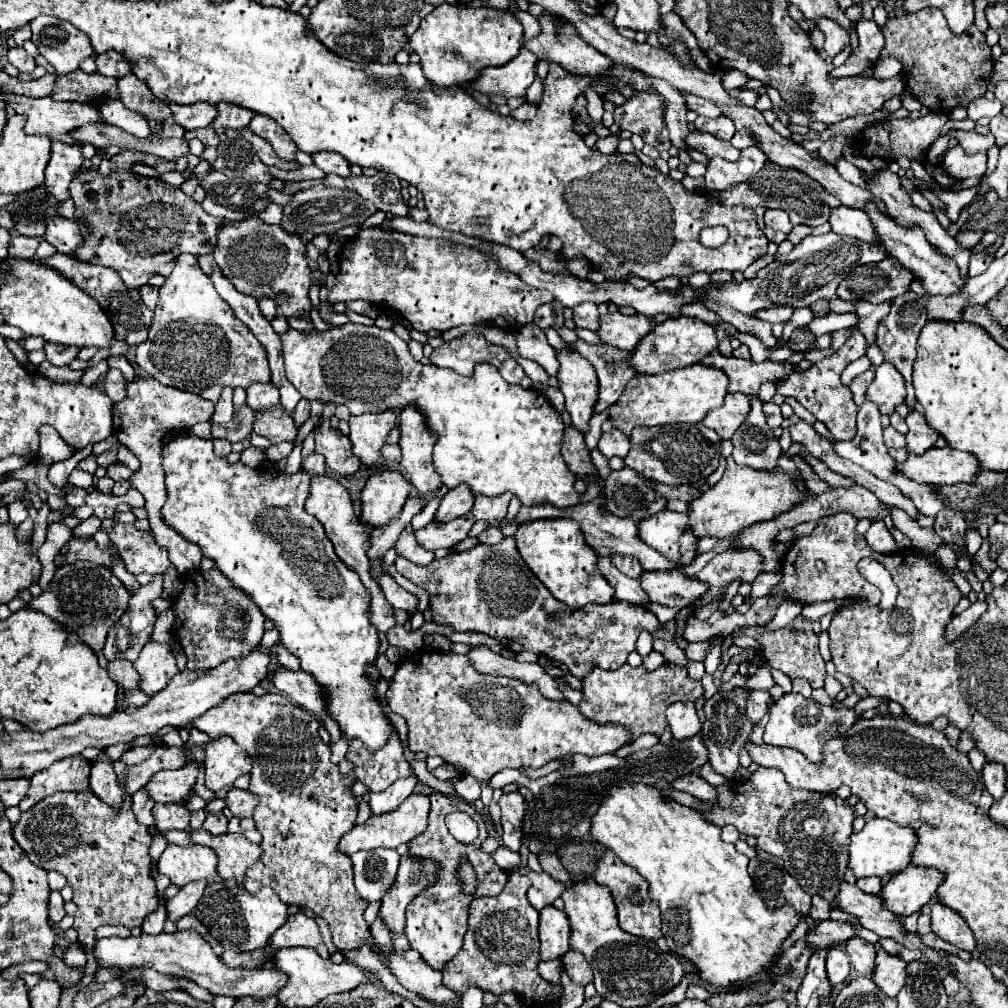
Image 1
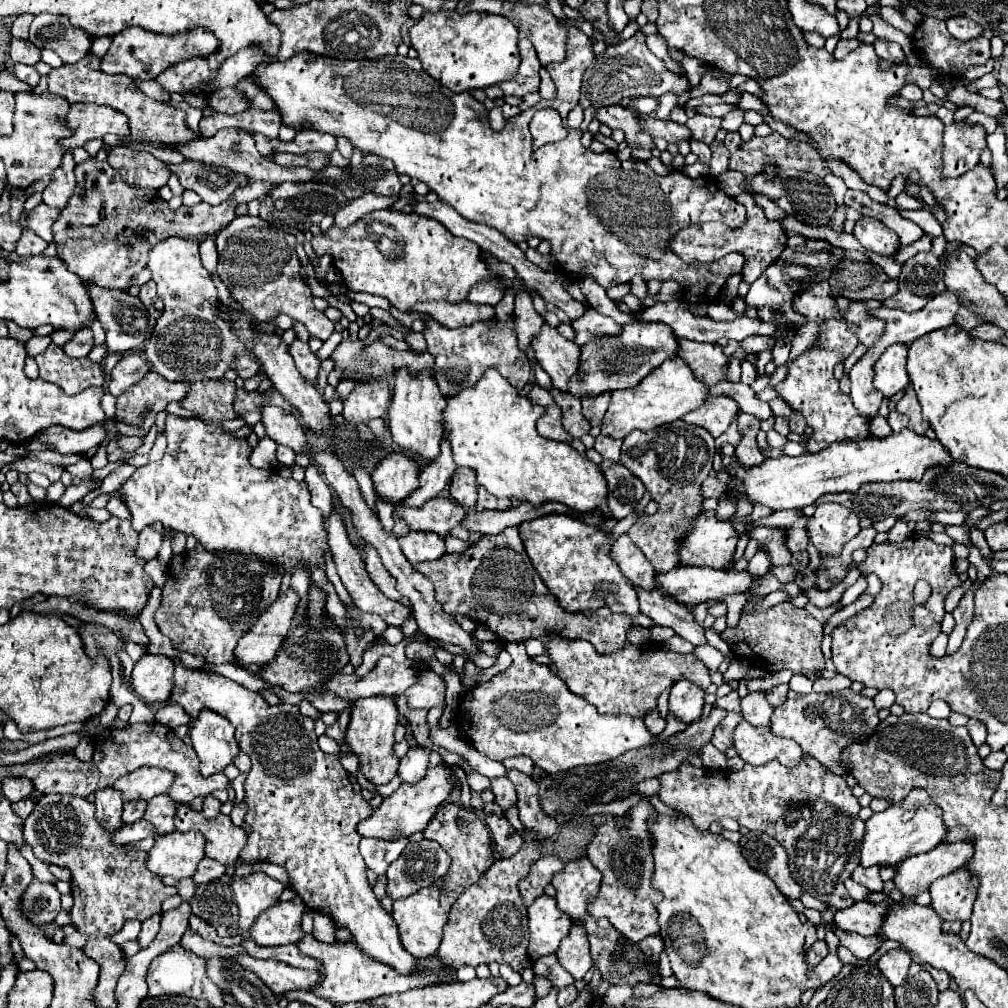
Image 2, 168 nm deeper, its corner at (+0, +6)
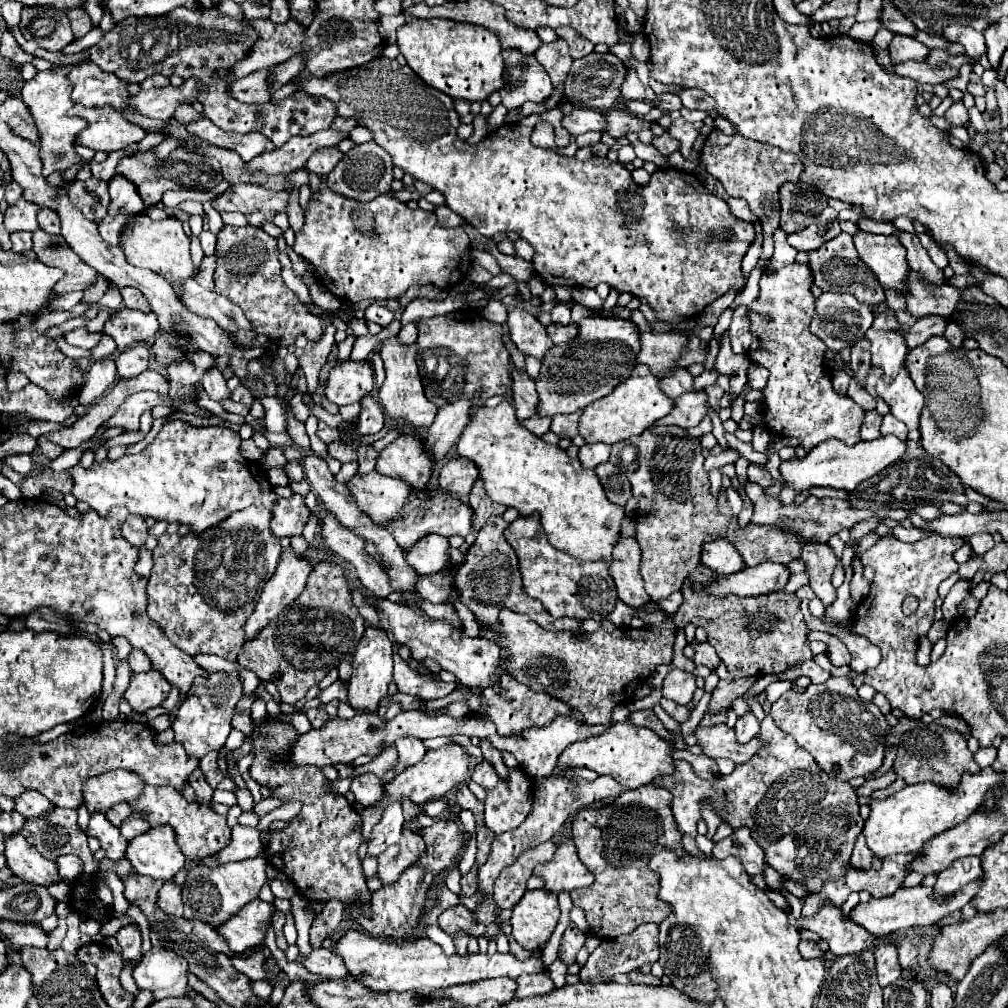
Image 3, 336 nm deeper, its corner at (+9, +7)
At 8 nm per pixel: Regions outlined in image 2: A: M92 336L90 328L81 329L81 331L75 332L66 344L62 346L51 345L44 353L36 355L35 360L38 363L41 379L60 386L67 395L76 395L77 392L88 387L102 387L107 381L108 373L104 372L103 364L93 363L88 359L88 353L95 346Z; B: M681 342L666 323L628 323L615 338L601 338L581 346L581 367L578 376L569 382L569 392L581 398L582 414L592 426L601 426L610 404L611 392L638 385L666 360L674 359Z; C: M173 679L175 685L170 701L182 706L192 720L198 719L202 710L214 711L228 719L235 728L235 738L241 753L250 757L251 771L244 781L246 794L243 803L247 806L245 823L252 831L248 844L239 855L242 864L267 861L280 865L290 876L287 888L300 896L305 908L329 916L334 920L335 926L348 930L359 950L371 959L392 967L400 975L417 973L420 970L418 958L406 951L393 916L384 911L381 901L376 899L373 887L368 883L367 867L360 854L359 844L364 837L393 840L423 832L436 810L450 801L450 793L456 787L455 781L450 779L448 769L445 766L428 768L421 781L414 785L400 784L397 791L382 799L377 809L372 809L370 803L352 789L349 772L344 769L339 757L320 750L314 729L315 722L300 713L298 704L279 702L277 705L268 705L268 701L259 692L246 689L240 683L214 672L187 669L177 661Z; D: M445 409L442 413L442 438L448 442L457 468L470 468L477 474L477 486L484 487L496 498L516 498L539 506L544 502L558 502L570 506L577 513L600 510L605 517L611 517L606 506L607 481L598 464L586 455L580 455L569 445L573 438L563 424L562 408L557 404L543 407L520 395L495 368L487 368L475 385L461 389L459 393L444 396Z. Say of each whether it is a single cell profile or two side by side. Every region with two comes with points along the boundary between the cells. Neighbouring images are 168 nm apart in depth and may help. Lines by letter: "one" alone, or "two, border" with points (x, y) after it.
A: two, border (61, 346), (63, 352), (72, 357), (87, 356)
B: two, border (610, 392), (605, 390), (597, 394), (584, 395), (581, 398)
C: two, border (374, 809), (356, 826), (357, 833), (361, 837)
D: two, border (547, 407), (545, 413), (536, 422), (537, 432), (547, 438), (568, 443)

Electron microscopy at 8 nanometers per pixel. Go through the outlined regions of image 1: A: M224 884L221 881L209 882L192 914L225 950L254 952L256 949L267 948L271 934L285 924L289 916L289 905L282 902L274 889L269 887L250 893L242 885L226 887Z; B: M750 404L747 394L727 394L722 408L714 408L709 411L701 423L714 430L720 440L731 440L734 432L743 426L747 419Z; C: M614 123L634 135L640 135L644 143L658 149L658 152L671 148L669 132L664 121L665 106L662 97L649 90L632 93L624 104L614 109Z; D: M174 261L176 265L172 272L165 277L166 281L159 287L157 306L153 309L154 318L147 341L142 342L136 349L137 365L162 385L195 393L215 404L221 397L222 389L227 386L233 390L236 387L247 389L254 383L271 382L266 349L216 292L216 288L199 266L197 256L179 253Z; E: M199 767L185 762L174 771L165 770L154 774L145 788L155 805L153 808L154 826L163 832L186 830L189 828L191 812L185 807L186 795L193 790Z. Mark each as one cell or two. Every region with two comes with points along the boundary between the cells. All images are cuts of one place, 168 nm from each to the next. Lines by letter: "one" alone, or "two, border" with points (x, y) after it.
A: one
B: one
C: one
D: one
E: two, border (155, 803), (170, 802), (184, 803)

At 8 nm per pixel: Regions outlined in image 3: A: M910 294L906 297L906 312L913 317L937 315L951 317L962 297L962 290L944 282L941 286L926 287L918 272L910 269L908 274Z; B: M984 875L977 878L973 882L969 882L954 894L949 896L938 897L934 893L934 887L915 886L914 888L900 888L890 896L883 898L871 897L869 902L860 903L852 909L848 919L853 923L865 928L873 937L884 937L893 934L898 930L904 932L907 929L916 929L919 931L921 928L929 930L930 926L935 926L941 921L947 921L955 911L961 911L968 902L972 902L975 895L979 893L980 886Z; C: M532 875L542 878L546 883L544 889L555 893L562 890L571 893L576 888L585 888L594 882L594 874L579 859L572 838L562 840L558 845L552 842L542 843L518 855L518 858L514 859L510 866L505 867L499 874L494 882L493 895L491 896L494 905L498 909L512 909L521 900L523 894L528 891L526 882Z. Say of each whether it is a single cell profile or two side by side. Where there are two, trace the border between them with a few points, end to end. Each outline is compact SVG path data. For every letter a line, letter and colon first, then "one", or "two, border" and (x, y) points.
A: one
B: one
C: two, border (556, 845), (552, 856), (547, 861), (539, 863), (533, 869), (533, 874)

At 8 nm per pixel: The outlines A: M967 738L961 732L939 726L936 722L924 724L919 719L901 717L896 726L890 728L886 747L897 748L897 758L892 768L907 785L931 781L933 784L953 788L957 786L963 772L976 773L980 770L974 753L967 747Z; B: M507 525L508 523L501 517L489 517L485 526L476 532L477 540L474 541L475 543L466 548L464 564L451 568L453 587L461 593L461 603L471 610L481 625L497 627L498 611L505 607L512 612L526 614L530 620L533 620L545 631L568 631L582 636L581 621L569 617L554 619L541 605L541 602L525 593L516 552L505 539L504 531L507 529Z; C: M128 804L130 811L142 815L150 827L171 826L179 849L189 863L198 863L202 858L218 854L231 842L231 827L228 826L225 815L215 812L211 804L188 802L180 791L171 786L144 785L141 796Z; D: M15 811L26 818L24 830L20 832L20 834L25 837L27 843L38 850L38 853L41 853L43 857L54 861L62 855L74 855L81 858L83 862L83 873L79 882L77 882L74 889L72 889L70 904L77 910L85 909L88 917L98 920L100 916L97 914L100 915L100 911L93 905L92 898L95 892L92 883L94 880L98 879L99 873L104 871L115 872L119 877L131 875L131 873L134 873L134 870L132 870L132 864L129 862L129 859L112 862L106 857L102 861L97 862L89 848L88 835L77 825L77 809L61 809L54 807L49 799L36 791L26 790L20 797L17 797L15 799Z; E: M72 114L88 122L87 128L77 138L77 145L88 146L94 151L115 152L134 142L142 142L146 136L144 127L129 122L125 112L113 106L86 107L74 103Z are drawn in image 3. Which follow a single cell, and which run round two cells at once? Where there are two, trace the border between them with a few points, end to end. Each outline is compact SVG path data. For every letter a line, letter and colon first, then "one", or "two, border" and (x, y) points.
A: one
B: one
C: one
D: two, border (54, 807), (45, 816), (29, 817), (26, 819)
E: one

